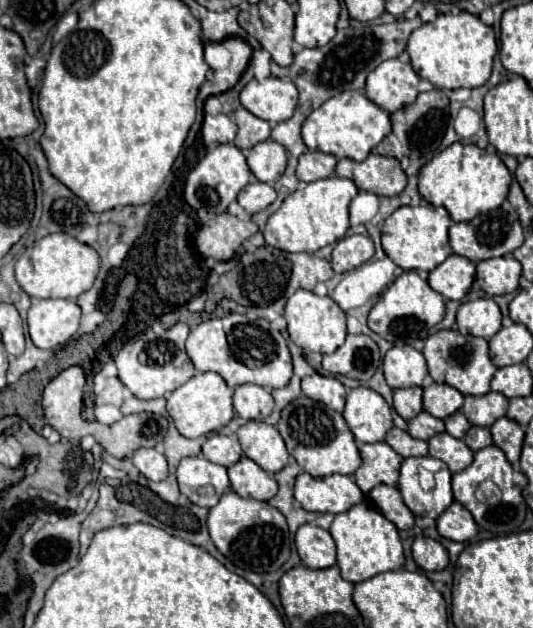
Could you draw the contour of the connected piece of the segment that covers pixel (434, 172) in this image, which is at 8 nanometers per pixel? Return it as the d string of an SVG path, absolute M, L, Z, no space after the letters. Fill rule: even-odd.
M455 142L431 158L419 172L419 194L433 206L443 206L453 222L473 220L477 214L495 210L507 198L511 174L495 150Z

